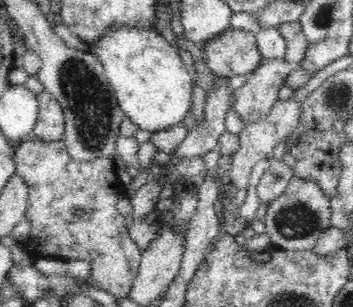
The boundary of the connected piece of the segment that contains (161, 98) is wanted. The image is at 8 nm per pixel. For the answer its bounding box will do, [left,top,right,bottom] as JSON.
[91,30,194,134]

